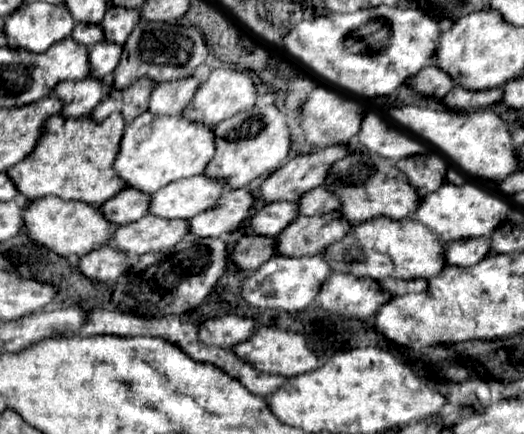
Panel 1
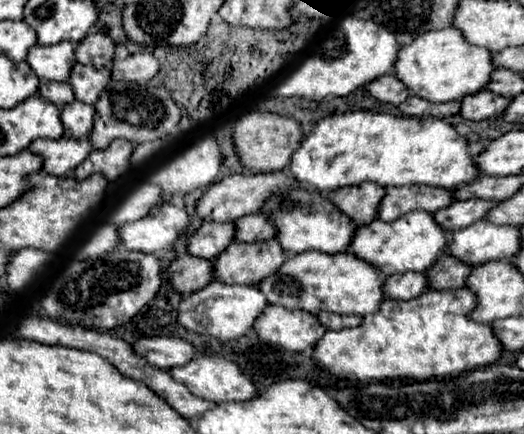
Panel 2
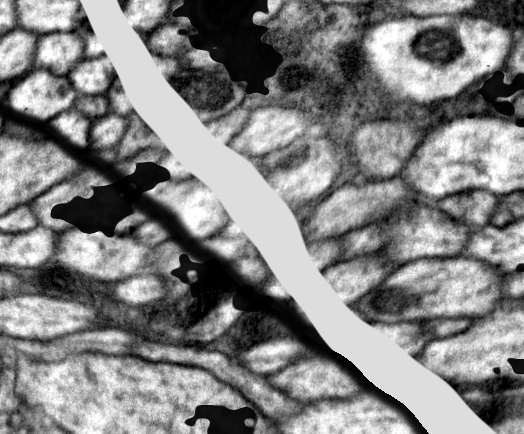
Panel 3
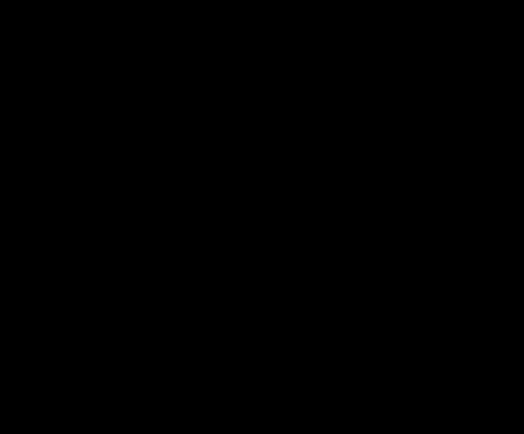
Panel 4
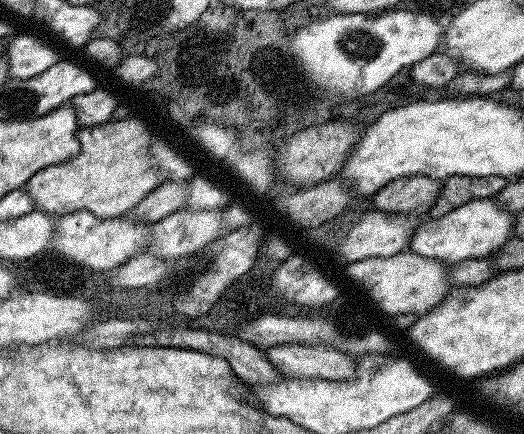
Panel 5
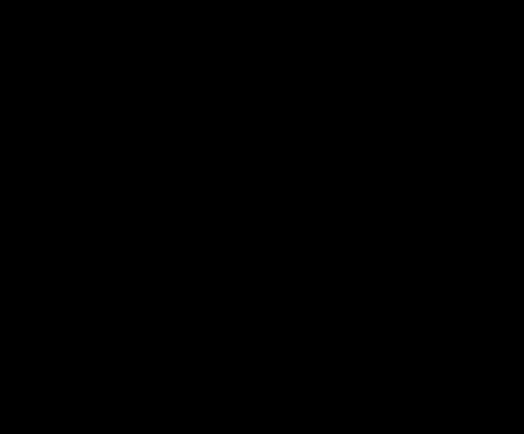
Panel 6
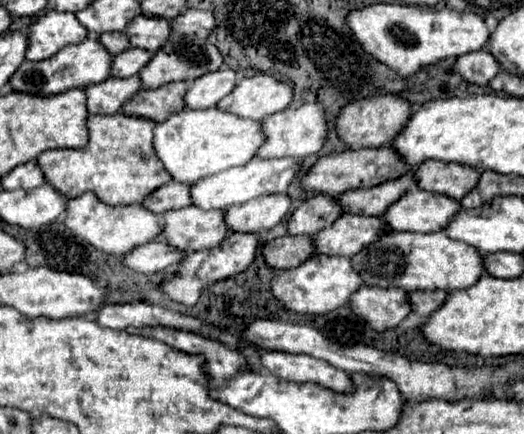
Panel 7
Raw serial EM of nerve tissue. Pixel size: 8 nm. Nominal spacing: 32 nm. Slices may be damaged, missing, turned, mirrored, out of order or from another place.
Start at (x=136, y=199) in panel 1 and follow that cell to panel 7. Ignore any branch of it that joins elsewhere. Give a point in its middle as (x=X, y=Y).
(x=174, y=196)

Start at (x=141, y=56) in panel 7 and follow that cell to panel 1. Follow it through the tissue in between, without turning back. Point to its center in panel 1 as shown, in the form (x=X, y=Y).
(x=104, y=58)

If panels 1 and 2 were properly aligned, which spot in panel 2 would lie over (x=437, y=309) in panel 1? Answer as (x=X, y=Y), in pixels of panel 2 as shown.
(x=370, y=344)

